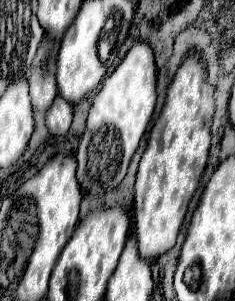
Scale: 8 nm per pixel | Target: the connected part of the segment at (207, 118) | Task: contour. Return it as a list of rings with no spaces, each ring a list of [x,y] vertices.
[[[190,53],[168,87],[166,103],[150,131],[136,175],[134,235],[138,239],[140,257],[146,261],[154,261],[176,243],[188,203],[200,185],[200,177],[208,161],[212,113],[214,95],[206,81],[206,65],[196,53]]]

